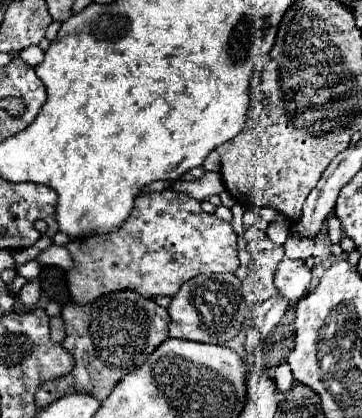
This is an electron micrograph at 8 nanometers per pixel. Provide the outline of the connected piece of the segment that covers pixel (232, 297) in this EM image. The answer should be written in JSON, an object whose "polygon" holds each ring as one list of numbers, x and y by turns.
{"polygon":[[232,273,198,275,186,281,170,301,168,315,172,323,170,323,168,337,226,345,230,339,236,337,242,323,246,321,246,311,248,307,242,297,240,279,236,275]]}

